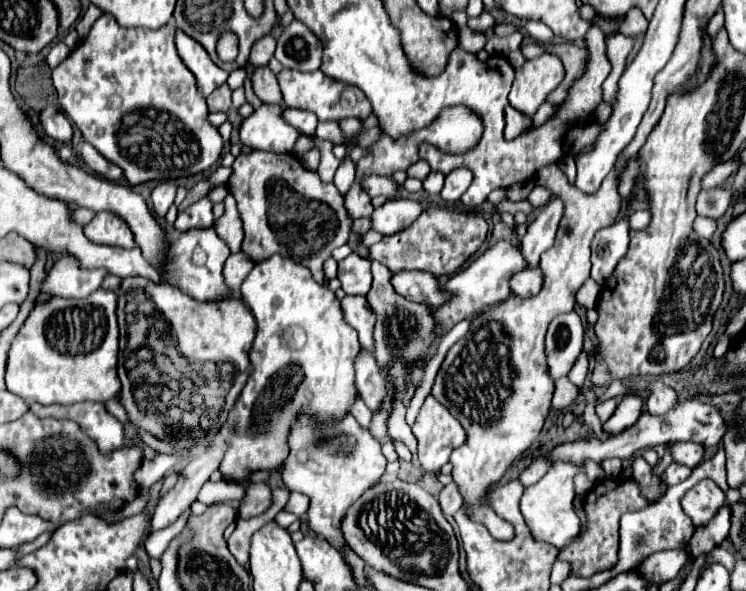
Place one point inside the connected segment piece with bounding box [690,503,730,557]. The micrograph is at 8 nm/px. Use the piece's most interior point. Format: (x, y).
(705, 538)

